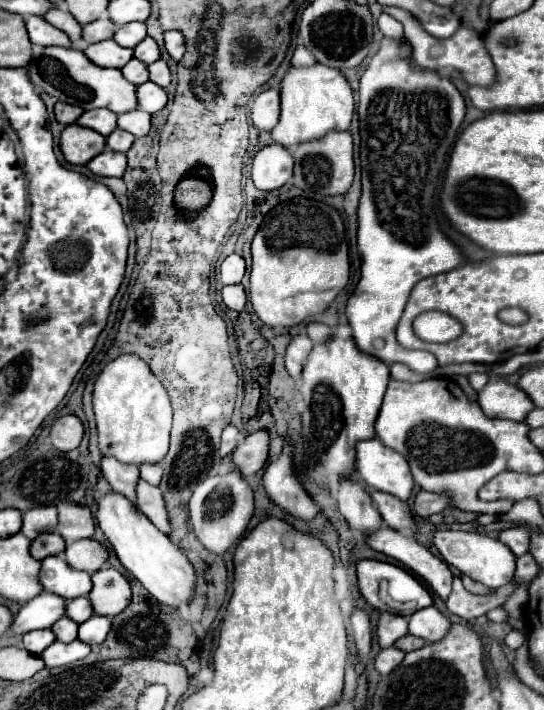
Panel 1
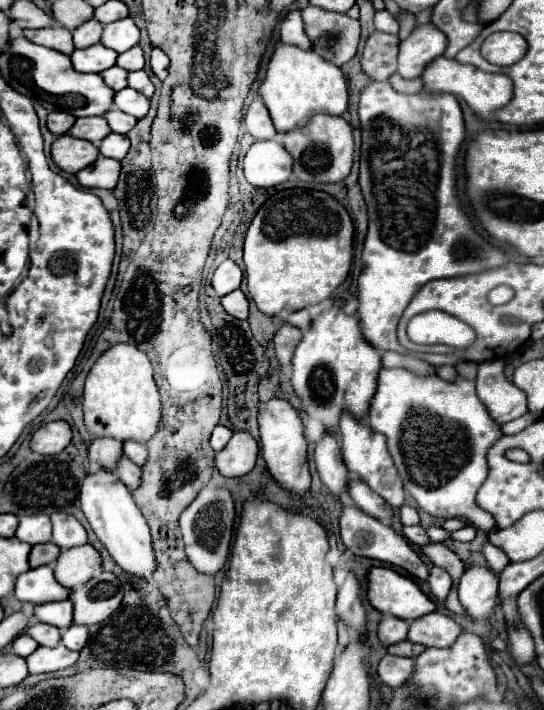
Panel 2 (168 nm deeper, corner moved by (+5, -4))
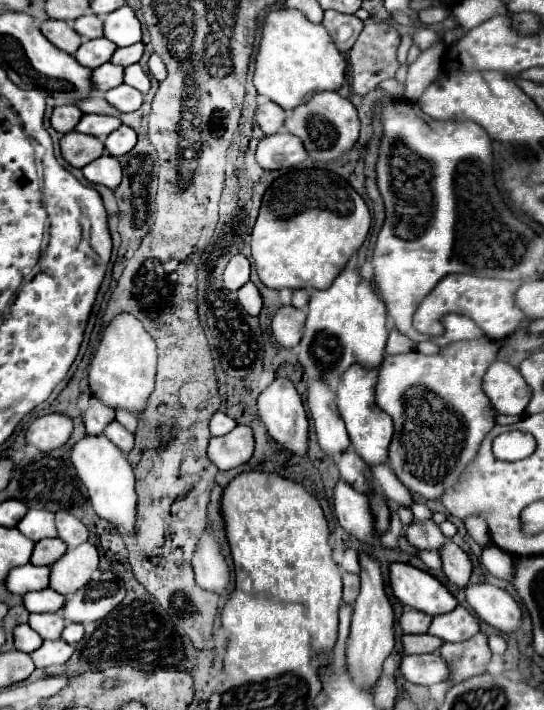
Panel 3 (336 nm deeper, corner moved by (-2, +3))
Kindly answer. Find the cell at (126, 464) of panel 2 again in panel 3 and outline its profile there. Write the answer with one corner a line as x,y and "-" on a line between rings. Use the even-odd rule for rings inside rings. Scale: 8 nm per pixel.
114,421
112,425
108,425
108,431
104,431
104,435
124,453
128,455
134,449
134,435
128,433
118,421

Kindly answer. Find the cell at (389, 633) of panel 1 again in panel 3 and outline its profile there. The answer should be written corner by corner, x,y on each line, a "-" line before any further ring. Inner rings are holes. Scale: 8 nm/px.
404,607
404,613
398,623
400,623
402,633
426,633
426,629
430,625
430,617
426,613
416,611
416,609

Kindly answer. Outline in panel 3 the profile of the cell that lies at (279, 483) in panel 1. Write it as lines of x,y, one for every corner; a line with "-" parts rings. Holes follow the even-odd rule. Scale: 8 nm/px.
276,379
270,387
266,387
258,397
258,413
262,423
266,425
270,437
280,443
286,451
294,455
306,455
308,453
308,417
302,405
302,399
298,391
294,389
292,381
288,379

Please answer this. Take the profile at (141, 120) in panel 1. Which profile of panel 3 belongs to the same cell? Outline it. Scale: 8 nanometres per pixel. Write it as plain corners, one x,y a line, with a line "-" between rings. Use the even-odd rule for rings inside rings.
102,95
90,97
88,101
80,101
80,109
84,113
100,113
100,115
116,115
120,117
122,113
118,109
114,109
114,105
110,105

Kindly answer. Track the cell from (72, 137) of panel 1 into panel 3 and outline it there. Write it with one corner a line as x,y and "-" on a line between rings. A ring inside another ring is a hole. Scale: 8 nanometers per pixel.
70,131
70,133
62,135
60,149
62,149
62,157
72,167
78,167
78,169
92,163
94,159
98,159
104,153
104,145
100,139
78,133
78,131

